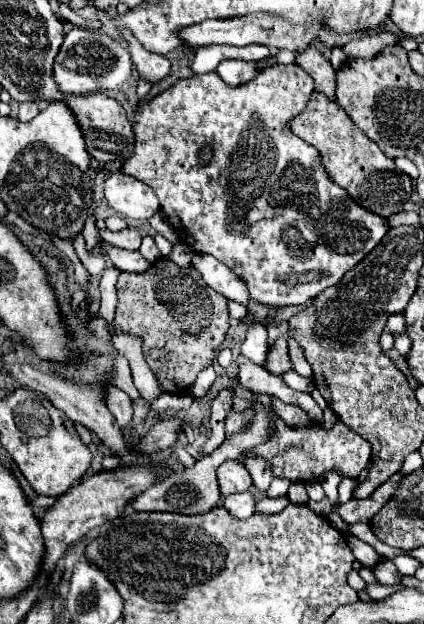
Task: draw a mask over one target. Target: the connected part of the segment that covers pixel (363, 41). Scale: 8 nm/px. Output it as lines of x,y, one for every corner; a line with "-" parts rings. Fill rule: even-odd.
375,31
373,35
365,35
361,39
353,39
349,41
343,51
347,57
353,59
373,59
375,55
379,55
387,45
395,45
397,43
397,35
387,33
387,31

